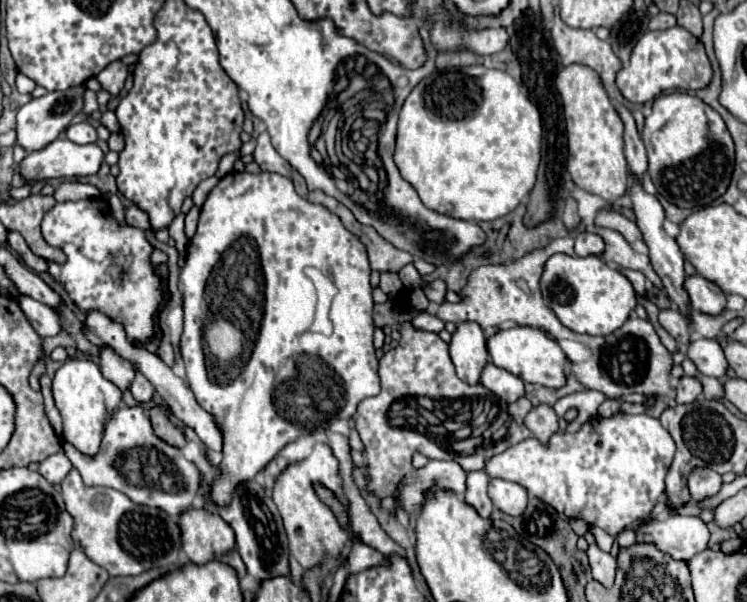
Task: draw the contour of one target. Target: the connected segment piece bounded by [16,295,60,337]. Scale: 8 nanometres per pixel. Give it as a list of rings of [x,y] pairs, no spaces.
[[[16,295],[16,301],[40,337],[50,337],[60,331],[60,321],[52,307],[26,295]]]

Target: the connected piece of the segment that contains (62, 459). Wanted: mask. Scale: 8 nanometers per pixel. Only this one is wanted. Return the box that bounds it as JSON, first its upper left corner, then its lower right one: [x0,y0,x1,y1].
[40,451,72,485]

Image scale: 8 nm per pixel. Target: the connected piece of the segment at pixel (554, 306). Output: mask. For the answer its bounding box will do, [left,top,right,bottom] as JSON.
[540,255,636,335]

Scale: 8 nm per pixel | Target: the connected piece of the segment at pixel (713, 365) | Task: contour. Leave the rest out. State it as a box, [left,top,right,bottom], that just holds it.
[688,339,728,377]

